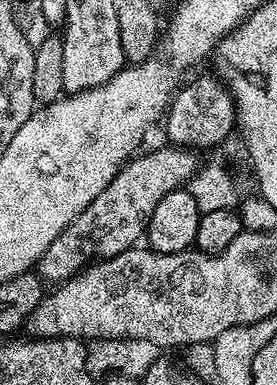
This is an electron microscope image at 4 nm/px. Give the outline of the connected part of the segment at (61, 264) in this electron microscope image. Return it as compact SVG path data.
M163 144L160 150L142 154L126 162L121 172L109 180L109 188L105 188L105 192L101 192L101 196L97 196L97 200L93 200L93 204L89 204L81 216L73 219L69 228L65 228L65 232L61 232L61 236L57 236L49 248L45 248L37 263L37 273L44 283L66 282L88 264L96 260L110 260L132 249L138 243L135 241L138 238L140 241L146 235L153 208L157 208L157 204L161 204L169 192L186 187L196 174L196 151Z

